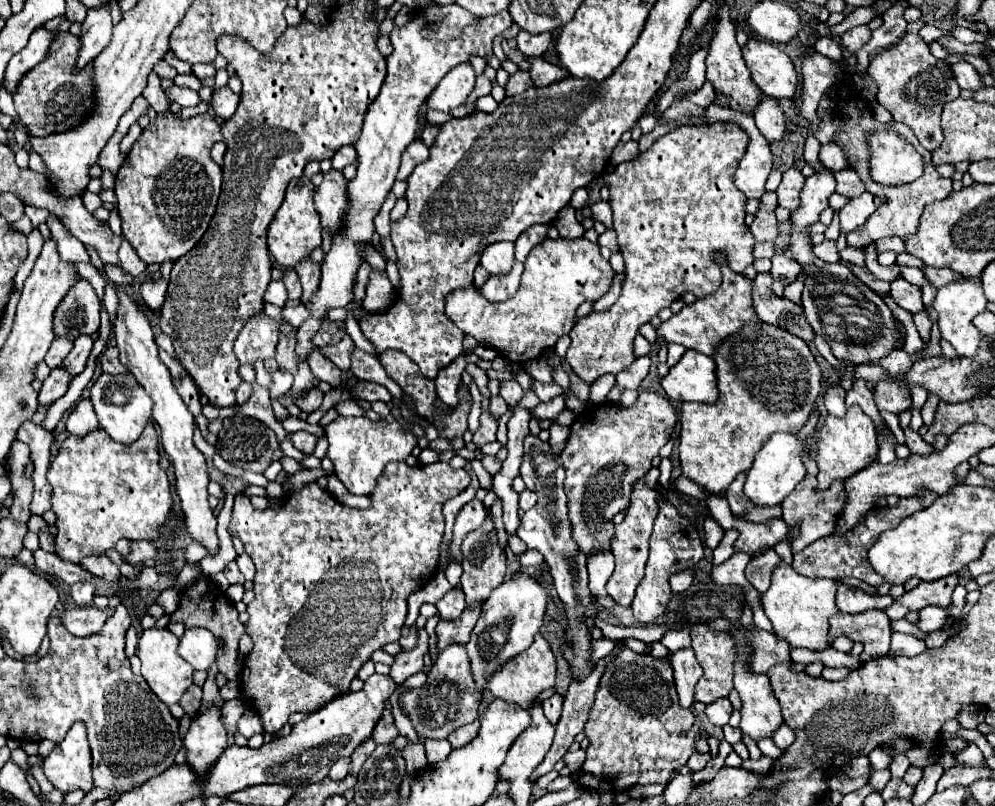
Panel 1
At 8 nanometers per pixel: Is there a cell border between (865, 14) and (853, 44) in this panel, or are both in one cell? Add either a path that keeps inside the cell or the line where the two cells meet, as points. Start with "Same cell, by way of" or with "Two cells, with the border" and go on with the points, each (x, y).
Two cells, with the border (837, 40), (841, 34), (844, 34), (845, 32), (848, 32), (849, 30), (856, 28), (857, 26), (868, 25)

